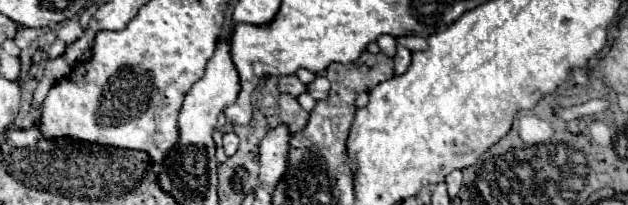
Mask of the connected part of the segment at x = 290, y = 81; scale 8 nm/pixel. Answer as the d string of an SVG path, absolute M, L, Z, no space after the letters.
M290 74L290 76L282 76L282 78L280 78L278 90L280 90L280 92L288 92L288 94L292 94L292 96L300 96L302 92L306 92L306 84L302 84L302 82L298 80L298 76Z

